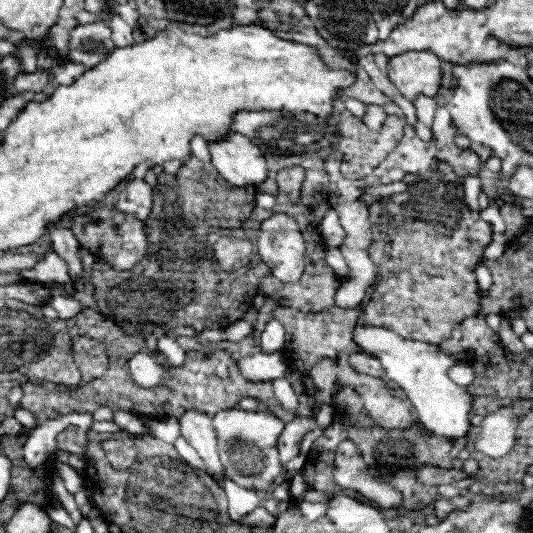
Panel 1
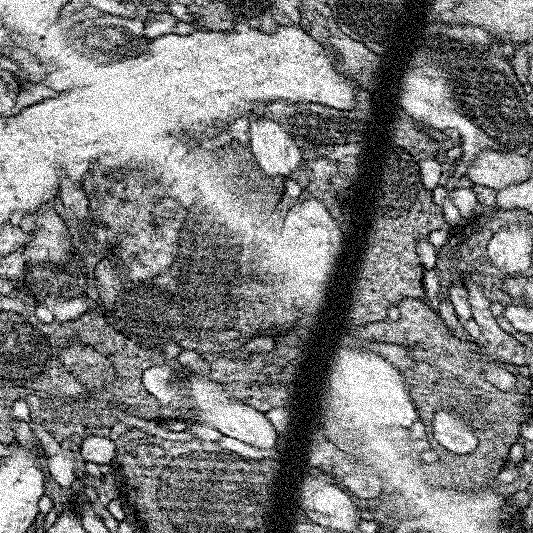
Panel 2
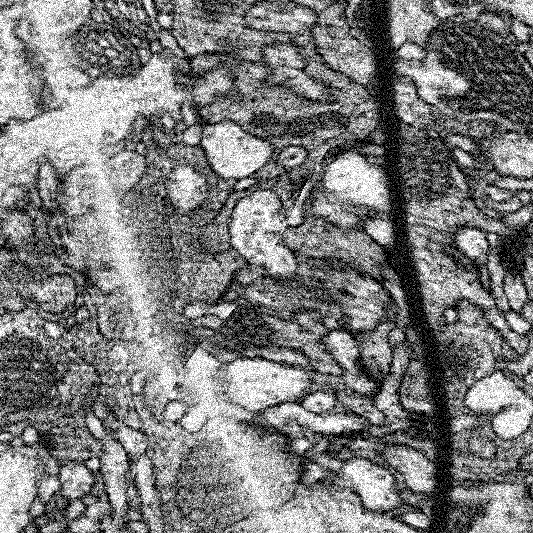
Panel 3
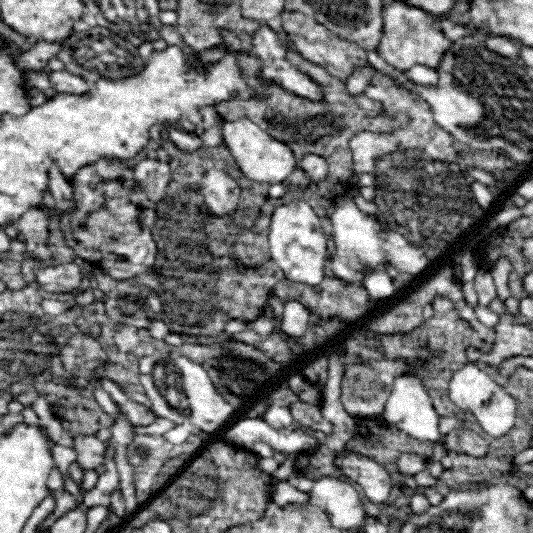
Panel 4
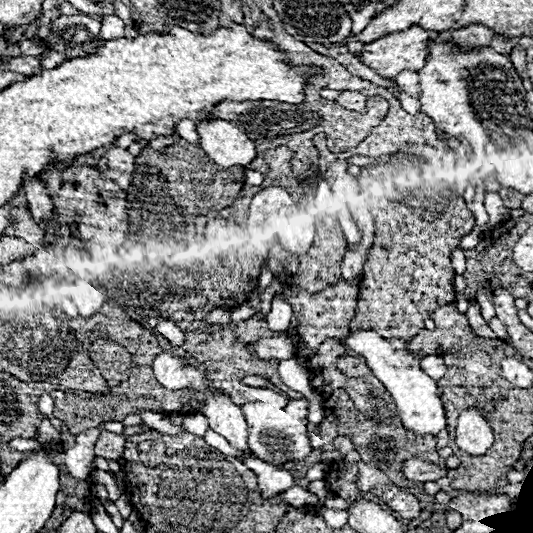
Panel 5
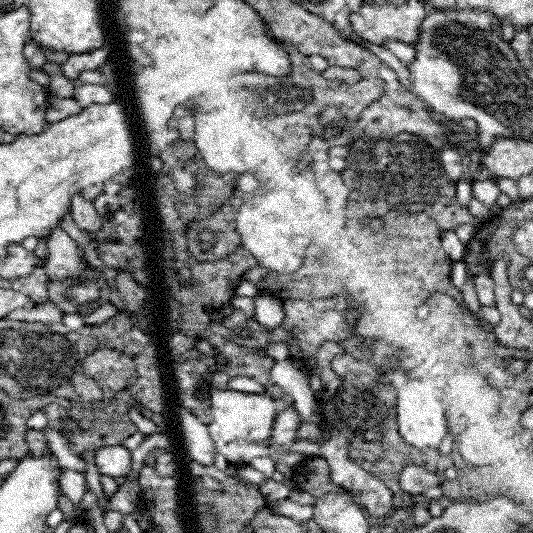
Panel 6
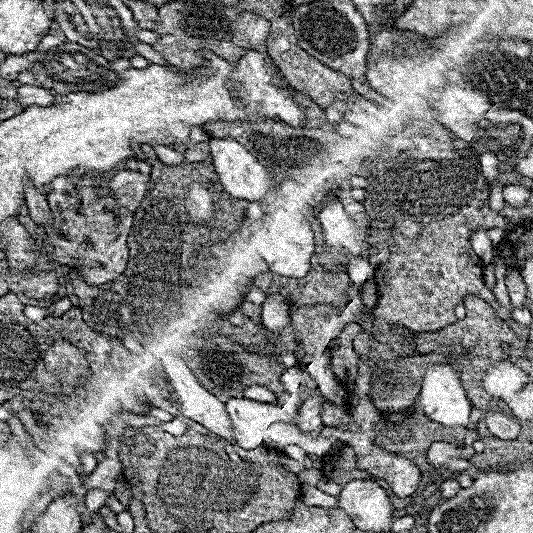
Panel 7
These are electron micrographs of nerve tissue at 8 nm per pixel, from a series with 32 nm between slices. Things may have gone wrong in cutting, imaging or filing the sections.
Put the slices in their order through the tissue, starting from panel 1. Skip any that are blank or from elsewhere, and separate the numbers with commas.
1, 5, 2, 6, 7, 4, 3

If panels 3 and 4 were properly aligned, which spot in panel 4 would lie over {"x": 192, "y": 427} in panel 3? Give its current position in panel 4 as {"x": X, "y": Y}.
{"x": 175, "y": 440}

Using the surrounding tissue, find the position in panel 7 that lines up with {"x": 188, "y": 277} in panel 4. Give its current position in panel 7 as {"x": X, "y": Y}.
{"x": 155, "y": 286}

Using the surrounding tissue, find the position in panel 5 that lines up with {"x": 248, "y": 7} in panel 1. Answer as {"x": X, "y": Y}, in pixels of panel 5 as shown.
{"x": 231, "y": 5}

